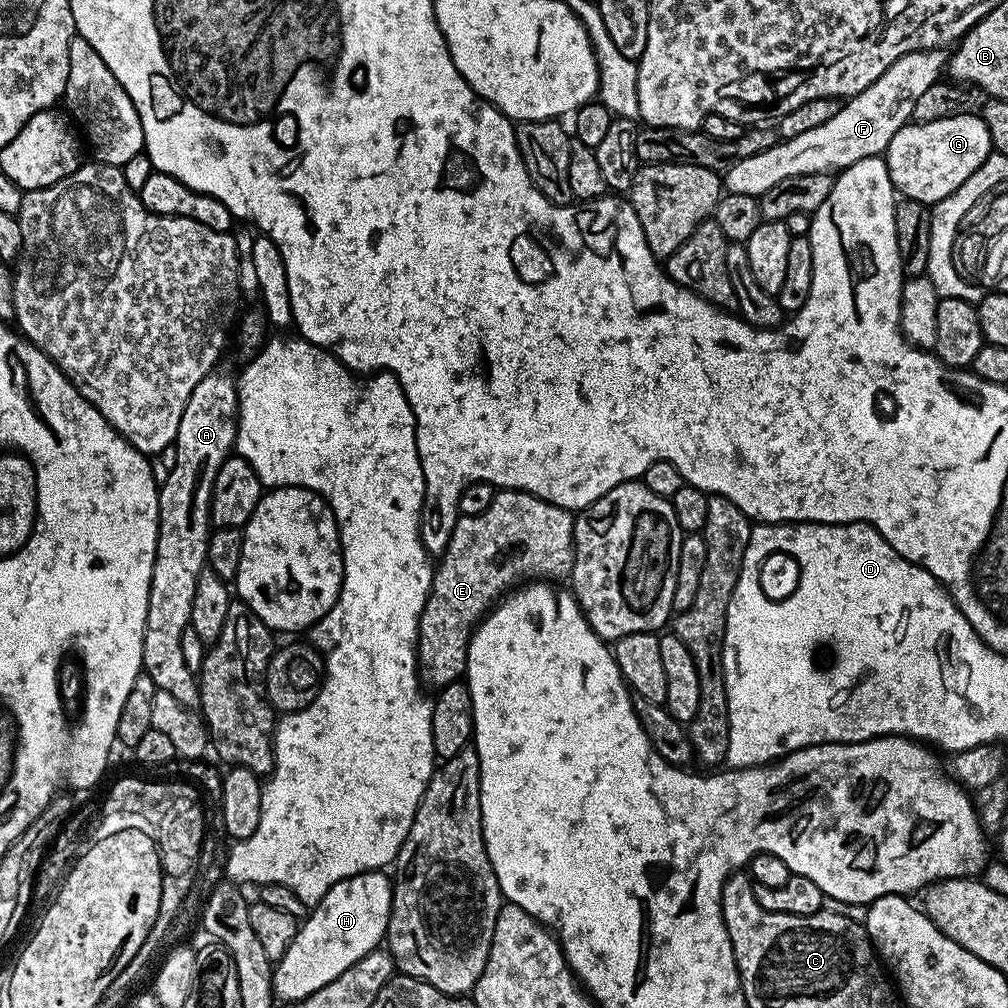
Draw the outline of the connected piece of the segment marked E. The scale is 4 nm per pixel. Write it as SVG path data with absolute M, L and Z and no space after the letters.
M505 488L497 491L490 506L486 506L482 514L460 516L443 556L439 557L435 565L432 588L428 591L428 601L422 610L420 640L416 644L421 681L429 689L439 690L461 679L468 667L468 643L472 641L473 631L493 605L505 593L523 585L529 578L536 582L567 581L572 574L575 553L573 513L529 492Z

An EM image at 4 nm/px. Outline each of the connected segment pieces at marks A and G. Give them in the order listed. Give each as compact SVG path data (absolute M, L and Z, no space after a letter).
M214 370L206 378L202 378L202 382L198 382L198 386L194 386L194 394L190 394L190 402L186 402L186 410L182 410L182 422L178 422L178 434L176 435L176 443L174 445L174 453L176 457L172 460L172 469L168 472L168 477L163 477L162 483L159 485L160 490L160 521L158 522L158 534L156 535L156 553L154 554L154 566L152 567L152 577L150 578L150 594L148 595L148 605L146 606L146 626L144 627L144 637L142 638L142 672L143 675L154 678L154 686L157 692L165 692L166 694L174 694L174 698L178 698L178 702L182 702L182 706L196 710L200 706L200 682L197 673L190 670L190 666L186 666L184 655L182 655L182 630L186 630L190 626L190 605L194 602L194 586L198 586L198 574L206 566L208 558L208 538L210 535L210 521L212 518L212 491L214 490L214 478L218 474L218 470L222 466L222 462L228 459L233 451L236 443L236 421L240 419L240 403L238 402L238 394L236 393L237 377L232 376L228 372L220 372Z
M963 112L957 116L938 118L934 122L904 124L902 130L898 130L894 138L890 138L886 159L892 187L897 193L905 200L917 200L931 206L942 198L954 194L954 190L958 190L958 186L962 186L966 178L970 178L970 174L974 174L974 170L978 170L978 166L982 166L982 162L986 162L986 158L993 155L993 152L990 130L983 115Z

